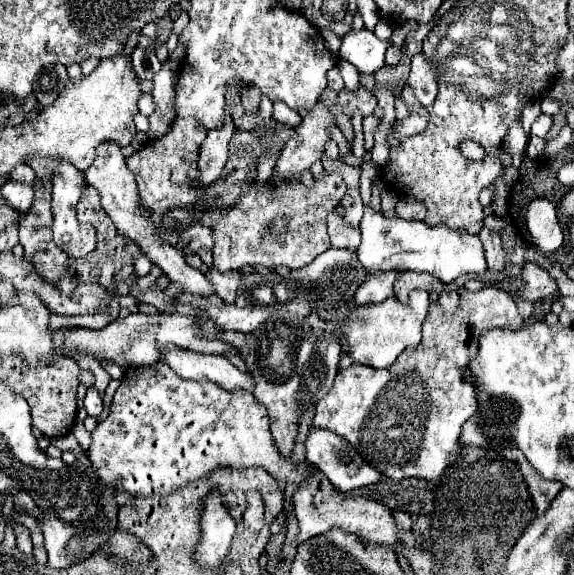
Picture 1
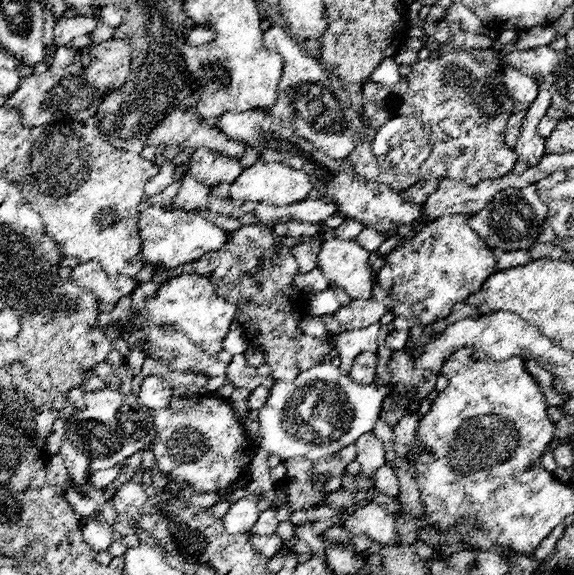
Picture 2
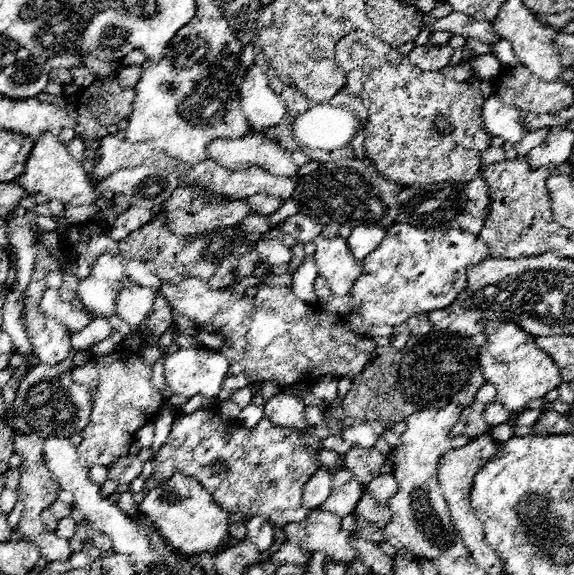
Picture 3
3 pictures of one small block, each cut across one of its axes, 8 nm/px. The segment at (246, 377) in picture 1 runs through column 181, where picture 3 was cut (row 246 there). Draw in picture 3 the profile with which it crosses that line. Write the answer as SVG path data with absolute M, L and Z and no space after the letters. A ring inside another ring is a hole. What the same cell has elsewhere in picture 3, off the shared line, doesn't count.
M356 226L356 228L352 228L352 232L350 232L350 236L348 236L346 242L348 242L348 248L350 248L352 256L358 258L358 260L362 260L362 258L366 258L382 242L384 234L386 234L384 228Z

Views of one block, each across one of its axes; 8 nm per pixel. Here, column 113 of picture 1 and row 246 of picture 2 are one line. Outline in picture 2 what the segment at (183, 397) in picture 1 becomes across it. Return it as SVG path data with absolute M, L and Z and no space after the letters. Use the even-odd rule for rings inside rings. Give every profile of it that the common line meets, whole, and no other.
M448 214L430 222L422 232L416 232L410 242L404 242L400 248L384 256L384 268L376 276L378 286L388 290L398 302L408 304L422 326L434 324L438 318L446 318L452 312L452 306L464 302L470 294L478 292L488 276L496 272L496 258L484 240L466 224L466 216Z

